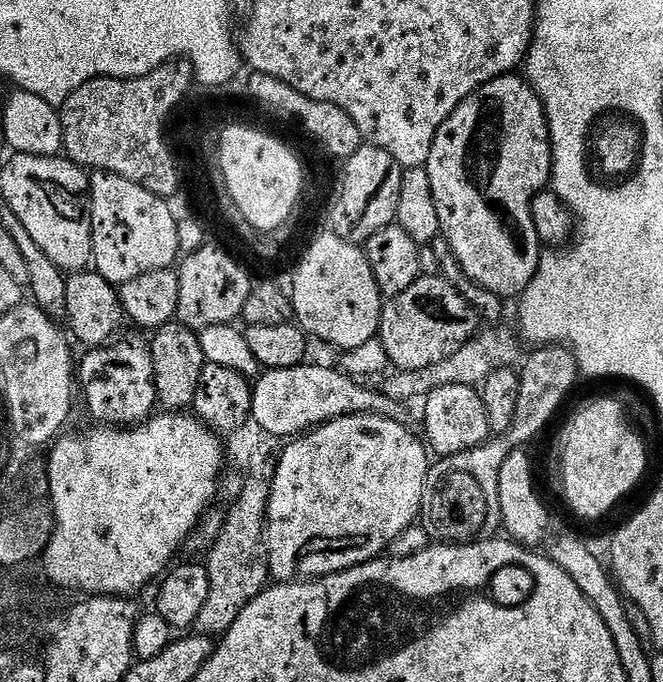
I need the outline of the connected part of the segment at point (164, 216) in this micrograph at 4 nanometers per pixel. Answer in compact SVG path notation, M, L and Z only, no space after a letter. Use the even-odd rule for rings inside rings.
M92 172L88 186L86 212L92 225L92 264L94 270L106 282L119 286L138 278L142 274L150 274L154 270L172 268L177 263L181 250L178 244L178 216L172 213L167 199L150 194L142 186L109 172Z

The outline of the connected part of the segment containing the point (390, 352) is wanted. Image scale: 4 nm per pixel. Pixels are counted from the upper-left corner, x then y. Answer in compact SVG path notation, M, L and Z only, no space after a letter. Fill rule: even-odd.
M421 276L402 294L391 297L383 305L378 338L386 346L387 356L395 369L399 371L420 369L442 362L458 352L479 332L478 322L480 323L480 315L462 290L460 292L452 283L444 279L444 276Z

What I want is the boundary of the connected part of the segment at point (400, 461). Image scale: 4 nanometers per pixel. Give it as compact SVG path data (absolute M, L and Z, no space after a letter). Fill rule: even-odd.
M355 412L352 416L339 416L337 420L330 420L293 439L289 448L281 451L276 462L276 473L270 490L268 503L268 530L266 543L268 545L268 570L271 579L276 582L303 582L321 576L332 576L336 572L346 572L354 566L365 564L368 560L375 560L387 553L390 542L402 534L411 524L417 523L420 507L422 506L422 490L426 482L426 474L430 467L430 452L422 443L421 437L411 432L399 419L390 416L378 416L371 412Z

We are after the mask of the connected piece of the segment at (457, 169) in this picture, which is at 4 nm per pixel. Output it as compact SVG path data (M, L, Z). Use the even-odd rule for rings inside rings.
M509 74L491 80L488 84L477 90L474 94L467 96L461 104L446 118L446 122L438 130L434 138L434 146L430 150L430 158L426 165L430 178L430 186L433 187L433 198L440 219L440 231L452 247L456 255L456 264L466 275L472 279L471 283L477 288L483 288L485 292L493 292L501 298L519 298L530 286L534 274L540 265L542 255L542 243L536 233L534 218L532 217L532 200L535 196L549 187L553 175L553 152L552 134L548 129L548 115L544 112L544 102L537 94L536 89L528 83L527 79L520 74Z

